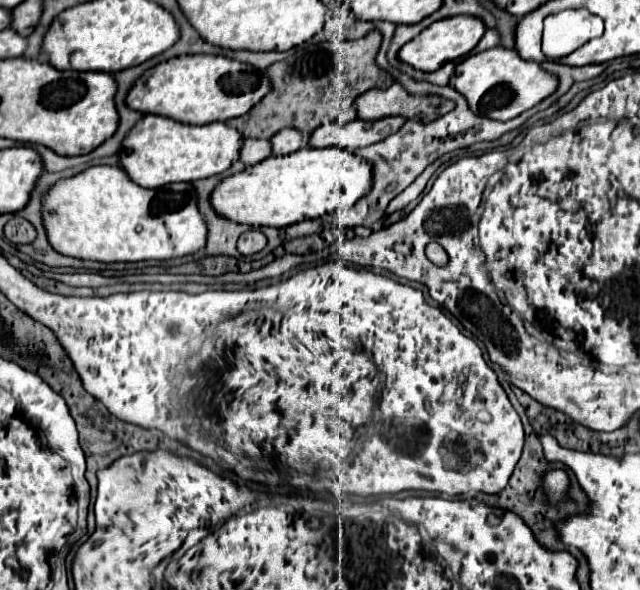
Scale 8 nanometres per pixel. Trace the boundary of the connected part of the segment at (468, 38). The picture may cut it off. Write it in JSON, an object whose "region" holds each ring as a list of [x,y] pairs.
{"region":[[[453,16],[453,18],[445,18],[439,22],[433,22],[429,28],[425,28],[417,38],[413,38],[411,42],[407,42],[401,52],[399,52],[399,60],[425,70],[425,72],[435,72],[439,70],[443,64],[457,60],[461,56],[467,56],[483,38],[485,34],[485,24],[481,24],[481,18],[473,18],[473,16]]]}

